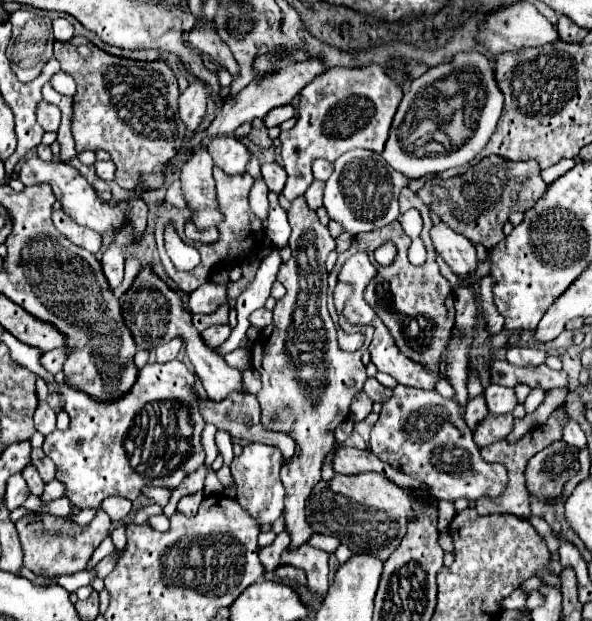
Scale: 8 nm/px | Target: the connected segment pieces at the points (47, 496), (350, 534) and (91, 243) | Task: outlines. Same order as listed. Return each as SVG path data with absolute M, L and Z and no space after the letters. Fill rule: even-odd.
M60 480L46 484L46 488L44 488L44 494L42 494L42 500L44 500L44 502L56 500L56 498L60 498L60 496L64 496L64 484L60 482Z
M378 472L364 474L336 474L328 482L318 482L312 496L306 502L306 520L314 532L336 536L342 544L346 544L356 554L372 554L388 560L390 552L398 546L398 540L406 534L406 508L410 508L410 498L406 492Z
M62 210L52 212L52 220L54 220L56 230L58 230L60 234L64 234L68 240L72 240L76 246L86 248L86 250L90 250L92 254L96 254L96 252L100 250L102 238L100 238L98 232L76 224L76 222L70 220L70 216L66 216Z

